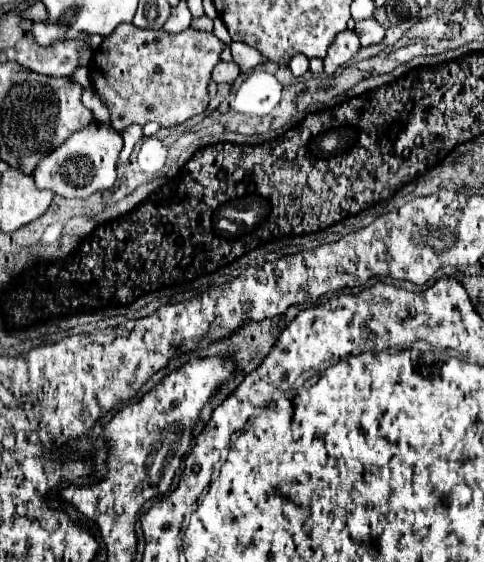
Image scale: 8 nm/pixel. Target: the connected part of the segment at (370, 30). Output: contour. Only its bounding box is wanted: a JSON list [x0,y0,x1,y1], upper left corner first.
[356,20,384,48]

